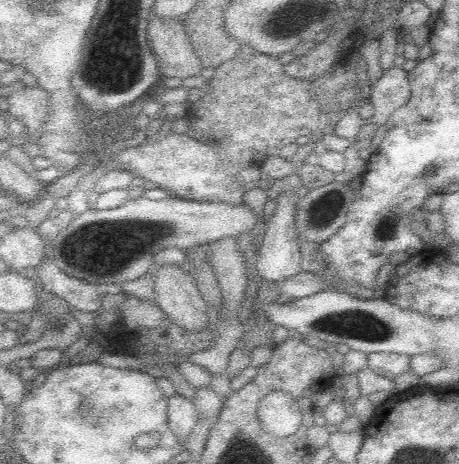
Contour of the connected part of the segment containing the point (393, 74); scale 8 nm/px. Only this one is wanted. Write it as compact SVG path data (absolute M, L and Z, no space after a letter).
M402 67L385 70L382 76L368 86L365 99L373 106L373 114L369 120L378 128L384 126L388 116L410 100L411 86L407 72Z

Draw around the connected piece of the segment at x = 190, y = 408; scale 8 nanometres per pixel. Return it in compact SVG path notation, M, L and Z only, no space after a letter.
M174 393L168 399L168 428L184 444L200 420L194 403L183 394Z

